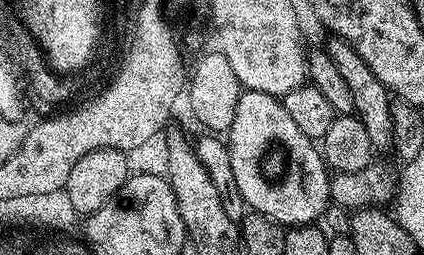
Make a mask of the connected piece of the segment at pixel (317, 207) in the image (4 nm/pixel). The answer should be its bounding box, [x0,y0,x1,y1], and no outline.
[226,91,330,228]

